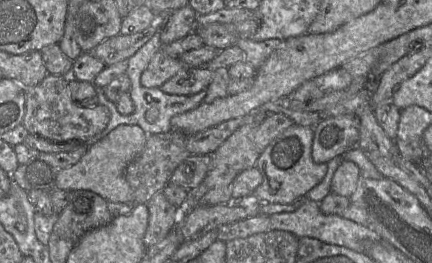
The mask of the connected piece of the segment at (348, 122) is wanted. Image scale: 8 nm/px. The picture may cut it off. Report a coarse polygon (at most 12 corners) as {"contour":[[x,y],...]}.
{"contour":[[351,115],[313,126],[312,159],[327,163],[357,147],[360,123]]}

